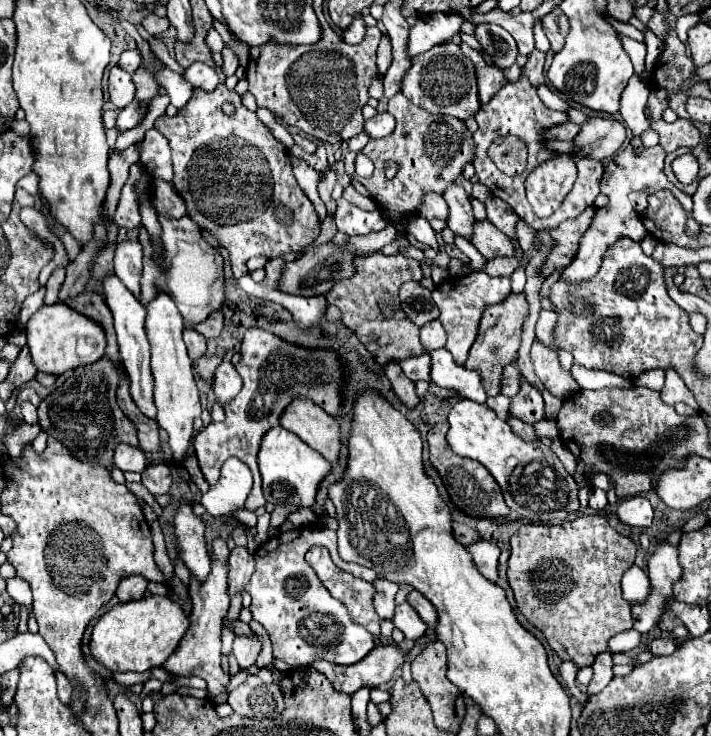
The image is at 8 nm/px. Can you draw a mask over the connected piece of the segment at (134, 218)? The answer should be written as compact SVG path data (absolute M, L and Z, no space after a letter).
M135 162L129 168L129 178L121 190L121 198L117 202L115 210L115 222L121 228L137 228L141 224L141 214L139 214L139 196L135 192L135 184L143 178L143 168L139 162Z

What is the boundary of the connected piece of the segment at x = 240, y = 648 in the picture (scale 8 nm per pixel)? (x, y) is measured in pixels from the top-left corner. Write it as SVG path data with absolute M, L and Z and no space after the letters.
M237 636L233 640L233 656L237 658L239 666L241 668L249 668L255 664L257 656L261 652L261 644L253 638L247 638L247 636Z

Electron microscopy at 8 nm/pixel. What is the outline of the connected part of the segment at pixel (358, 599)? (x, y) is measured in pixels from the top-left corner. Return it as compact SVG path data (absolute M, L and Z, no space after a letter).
M313 546L307 552L307 562L313 566L321 582L327 586L327 590L341 602L345 602L351 618L355 622L361 622L371 634L379 638L379 624L381 618L373 610L373 596L375 586L373 582L367 582L363 578L357 578L349 572L339 570L325 546Z

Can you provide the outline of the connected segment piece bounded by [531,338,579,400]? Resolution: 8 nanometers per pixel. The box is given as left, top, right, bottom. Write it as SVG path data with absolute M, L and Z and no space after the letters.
M537 338L531 346L531 362L535 368L537 378L543 382L545 390L549 390L557 398L569 398L569 394L575 394L579 390L575 378L571 372L565 372L557 360L557 352L543 346Z

